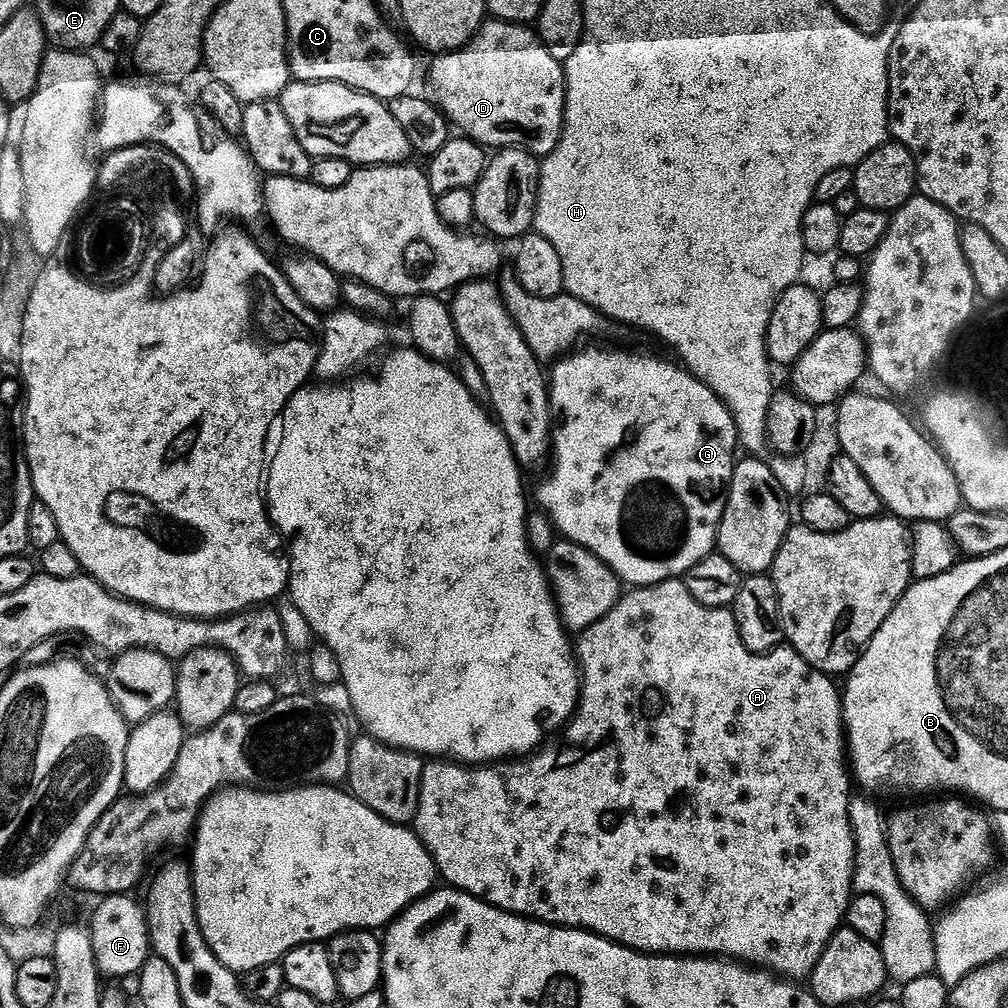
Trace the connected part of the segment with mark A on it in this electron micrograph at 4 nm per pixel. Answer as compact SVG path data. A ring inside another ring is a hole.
M677 578L677 579L674 579L674 580L667 580L667 581L666 581L666 582L662 582L662 583L661 583L661 584L654 584L654 585L651 585L651 586L640 586L640 587L637 587L637 588L636 588L636 589L635 589L635 590L632 590L632 591L629 591L629 592L632 592L632 593L630 593L630 594L629 594L629 596L628 596L628 593L627 593L627 595L625 595L625 596L624 596L624 597L623 597L623 598L621 598L621 599L619 599L619 600L617 600L617 601L616 601L616 605L615 605L615 606L613 606L613 607L612 607L612 609L610 609L610 610L609 610L609 611L608 611L608 613L606 613L606 614L605 614L605 615L604 615L604 617L603 617L603 618L602 618L602 619L600 619L600 620L599 620L599 621L598 621L598 622L597 622L597 624L593 624L593 625L592 625L592 627L590 627L590 628L585 628L585 629L584 629L584 631L583 631L583 632L581 632L581 633L579 633L579 636L578 636L578 639L577 639L577 640L580 640L580 641L578 641L578 642L577 642L577 641L575 641L575 644L574 644L574 656L575 656L575 659L576 659L576 660L577 660L577 661L578 661L578 668L579 668L579 671L580 671L580 672L581 672L581 673L582 673L582 687L581 687L581 689L580 689L580 703L579 703L579 705L578 705L578 707L577 707L577 709L576 709L576 711L575 711L575 713L574 713L574 715L573 715L573 717L572 717L572 719L571 719L571 721L570 721L570 723L569 723L569 724L568 724L568 725L567 725L567 727L565 727L565 728L564 728L564 729L563 729L563 732L562 732L562 735L564 735L564 741L562 741L562 742L561 742L561 744L560 744L560 745L558 745L558 746L557 746L557 748L556 748L556 752L555 752L555 750L554 750L554 749L552 749L552 748L548 748L548 747L545 747L545 748L544 748L544 749L543 749L543 750L540 750L540 751L537 751L537 752L536 752L536 753L535 753L535 754L532 754L532 755L529 755L529 756L528 756L528 757L527 757L527 758L516 758L516 759L513 759L513 760L512 760L512 761L511 761L511 762L504 762L504 763L501 763L501 764L500 764L500 765L499 765L499 768L500 768L500 772L495 772L495 770L494 770L494 769L492 769L492 768L495 768L495 767L492 767L492 766L465 766L465 765L464 765L464 764L463 764L463 763L460 763L460 762L428 762L428 763L425 763L425 765L424 765L424 773L423 773L423 774L422 774L422 782L421 782L421 783L420 783L420 805L419 805L419 806L418 806L418 814L417 814L417 815L416 815L416 819L415 819L415 821L414 821L414 831L415 831L415 833L416 833L416 835L417 835L417 836L419 836L419 838L420 838L420 840L421 840L421 841L422 841L422 843L424 843L424 846L425 846L425 848L427 848L427 849L428 849L428 853L429 853L429 854L430 854L430 855L431 855L431 856L432 856L432 860L433 860L433 861L434 861L434 863L436 863L436 871L437 871L437 873L439 873L439 875L440 875L440 876L441 876L441 877L442 877L442 880L443 880L443 883L444 883L444 884L445 884L445 885L448 885L448 886L451 886L451 887L454 887L454 888L456 888L456 889L457 889L457 890L458 890L458 891L460 891L460 892L468 892L468 893L470 893L470 894L471 894L471 896L476 896L476 897L477 897L477 898L479 898L479 899L480 899L480 900L485 900L485 901L486 901L486 902L487 902L487 904L492 904L492 905L493 905L493 906L495 906L495 908L500 908L500 909L502 909L502 910L503 910L503 912L515 912L515 913L516 913L516 915L518 915L518 916L527 916L527 917L528 917L528 919L530 919L530 920L539 920L539 921L540 921L540 923L542 923L542 924L554 924L554 925L557 925L557 926L559 926L559 927L561 927L561 928L583 928L583 929L584 929L584 931L586 931L586 932L595 932L595 933L596 933L596 935L597 935L597 936L605 936L605 937L606 937L606 939L607 939L607 940L612 940L612 941L613 941L613 942L615 942L615 943L616 943L616 944L624 944L624 945L625 945L625 946L626 946L626 947L628 947L628 948L632 948L632 949L634 949L634 951L635 951L635 952L643 952L643 953L645 953L645 954L727 954L727 955L728 955L728 956L729 956L729 957L732 957L732 958L739 958L739 959L740 959L740 960L741 960L741 961L744 961L744 962L751 962L751 963L752 963L752 964L753 964L753 965L756 965L756 966L767 966L767 967L768 967L768 968L769 968L769 969L771 969L771 971L772 971L772 972L773 972L773 973L776 973L776 974L779 974L779 975L780 975L780 976L781 976L781 977L784 977L784 978L808 978L808 977L811 977L811 974L812 974L812 971L813 971L813 970L814 970L814 969L815 969L815 968L816 968L816 964L817 964L817 963L818 963L818 962L819 962L819 960L820 960L820 959L821 959L821 958L822 958L822 954L823 954L823 953L824 953L824 951L825 951L825 950L826 950L826 946L827 946L827 945L828 945L828 944L829 944L829 942L830 942L830 941L831 941L831 940L832 940L832 936L833 936L833 935L834 935L834 934L835 934L835 932L836 932L836 931L838 931L838 930L839 930L839 928L840 928L840 927L842 927L842 925L843 925L843 924L844 924L844 923L845 923L845 920L846 920L846 917L847 917L847 914L848 914L848 904L849 904L849 902L851 902L851 900L852 900L852 897L853 897L853 895L854 895L854 889L853 889L853 886L852 886L852 876L853 876L853 874L855 874L855 873L856 873L856 840L855 840L855 838L854 838L854 837L852 837L852 823L851 823L851 822L850 822L850 814L849 814L849 813L848 813L848 805L849 805L849 803L850 803L850 795L849 795L849 796L848 796L848 780L849 780L849 784L850 784L850 772L849 772L849 769L848 769L848 768L847 768L847 767L846 767L846 729L845 729L845 726L844 726L844 709L843 709L843 707L842 707L842 692L841 692L841 689L840 689L840 688L839 688L839 687L838 687L838 688L837 688L837 689L836 689L836 688L835 688L835 686L834 686L834 685L832 685L832 680L833 680L833 677L832 677L832 676L831 676L831 675L828 675L828 674L825 674L825 673L822 673L822 672L820 672L820 671L819 671L819 670L817 670L817 669L816 669L816 668L811 668L811 667L810 667L810 665L808 665L808 664L807 664L807 662L805 662L805 661L804 661L804 660L803 660L803 659L802 659L802 658L801 658L801 657L800 657L800 655L799 655L799 654L798 654L798 653L796 653L796 651L795 651L795 650L793 650L793 649L792 649L792 648L791 648L791 647L788 647L788 646L781 646L781 647L779 647L779 648L777 648L777 649L775 649L775 650L773 650L773 651L771 651L771 652L769 652L769 653L767 653L767 654L757 654L757 653L754 653L754 652L752 652L752 651L751 651L751 650L749 650L749 648L747 648L747 647L746 647L746 645L745 645L745 644L744 644L744 643L743 643L743 642L742 642L742 638L741 638L741 637L740 637L740 631L739 631L739 630L738 630L738 626L737 626L737 625L736 625L736 618L735 618L735 615L733 615L733 613L732 613L732 612L731 612L731 611L728 611L728 610L725 610L725 609L723 609L723 608L704 608L704 607L702 607L702 606L701 606L701 604L699 604L699 603L698 603L698 601L697 601L697 600L696 600L696 599L694 599L694 597L693 597L693 596L692 596L692 595L691 595L691 594L690 594L690 590L689 590L689 589L688 589L688 588L687 588L687 587L686 587L686 585L684 585L684 582L683 582L683 579L680 579L680 578Z

